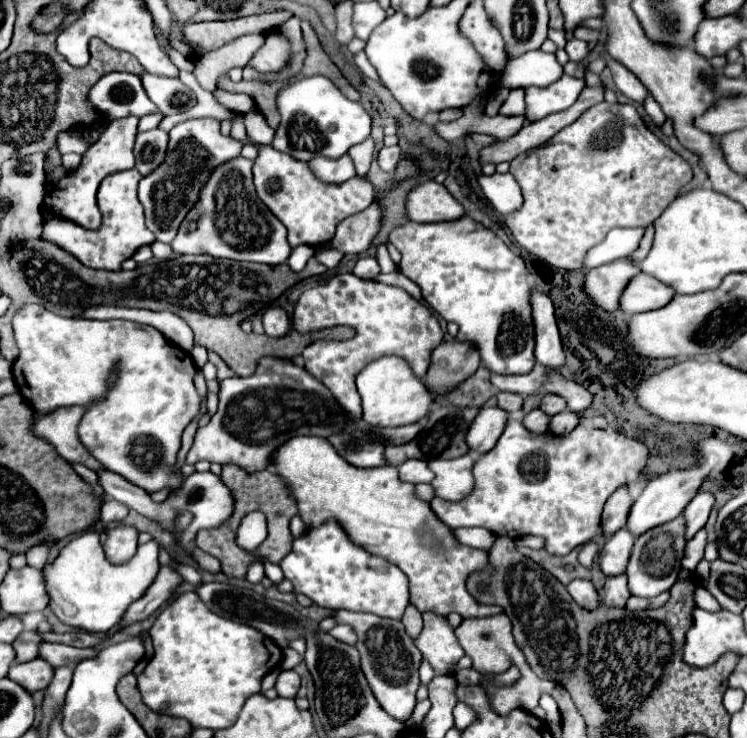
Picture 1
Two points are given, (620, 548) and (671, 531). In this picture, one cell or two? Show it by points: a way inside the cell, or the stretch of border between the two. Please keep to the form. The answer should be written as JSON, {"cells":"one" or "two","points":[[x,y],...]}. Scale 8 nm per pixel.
{"cells":"two","points":[[625,573],[631,556],[633,545],[637,537]]}

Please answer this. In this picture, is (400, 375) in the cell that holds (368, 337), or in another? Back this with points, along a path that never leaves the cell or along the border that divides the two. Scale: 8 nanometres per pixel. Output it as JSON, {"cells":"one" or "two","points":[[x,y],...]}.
{"cells":"two","points":[[362,418],[361,396],[357,391],[356,378],[374,360],[390,356],[403,358],[408,363],[408,366],[410,366],[414,376],[422,379]]}

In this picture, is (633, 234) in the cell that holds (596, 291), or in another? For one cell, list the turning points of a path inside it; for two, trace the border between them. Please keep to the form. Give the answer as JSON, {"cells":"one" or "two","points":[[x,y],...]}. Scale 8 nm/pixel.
{"cells":"two","points":[[584,271],[591,270],[592,268],[597,268],[598,266],[603,266],[604,264],[609,264],[614,260],[630,257]]}

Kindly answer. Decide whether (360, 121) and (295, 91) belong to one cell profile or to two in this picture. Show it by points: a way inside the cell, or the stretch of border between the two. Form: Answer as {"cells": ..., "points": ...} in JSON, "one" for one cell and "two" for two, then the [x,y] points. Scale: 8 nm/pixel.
{"cells":"one","points":[[333,111]]}

